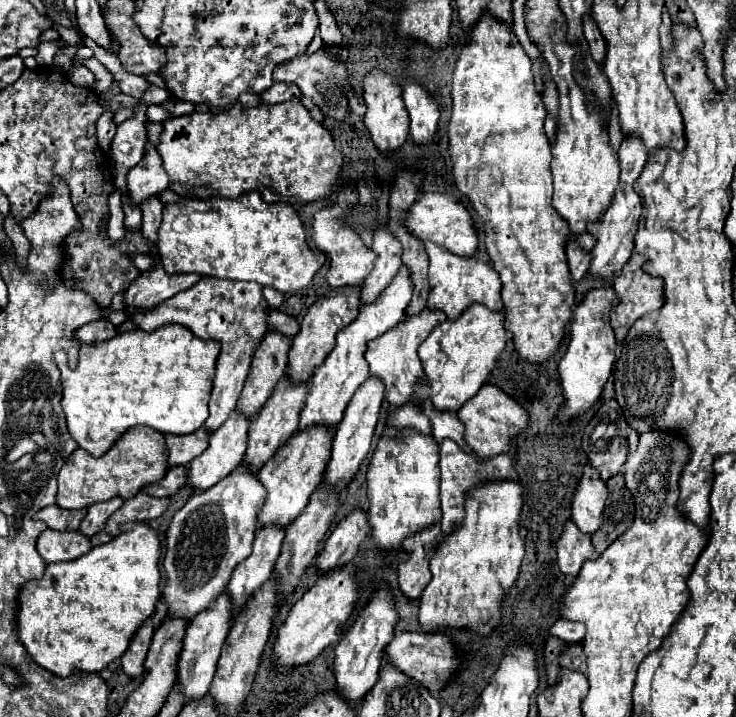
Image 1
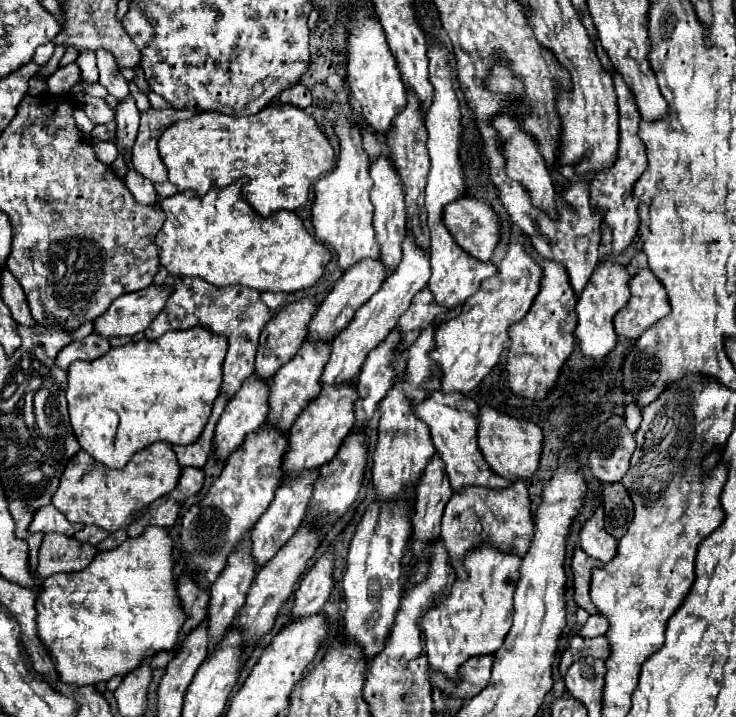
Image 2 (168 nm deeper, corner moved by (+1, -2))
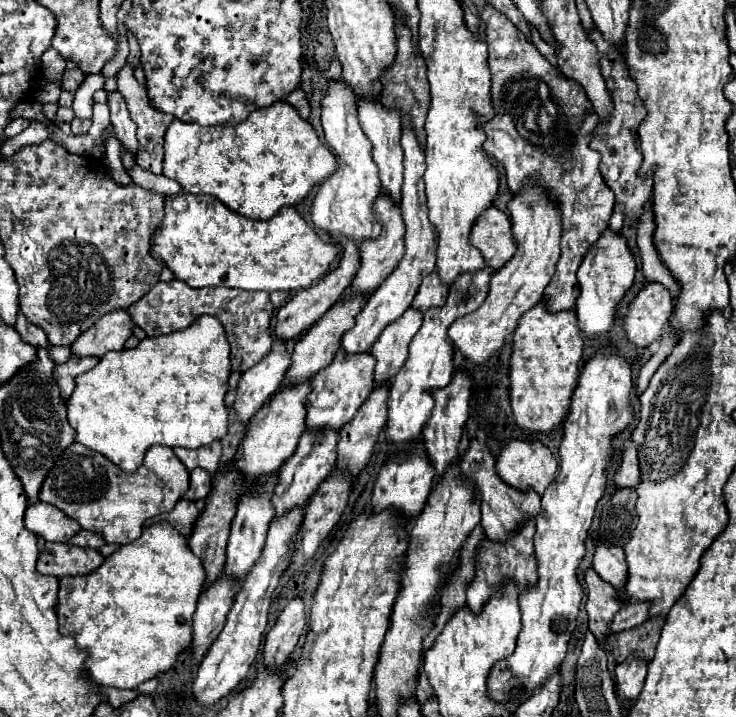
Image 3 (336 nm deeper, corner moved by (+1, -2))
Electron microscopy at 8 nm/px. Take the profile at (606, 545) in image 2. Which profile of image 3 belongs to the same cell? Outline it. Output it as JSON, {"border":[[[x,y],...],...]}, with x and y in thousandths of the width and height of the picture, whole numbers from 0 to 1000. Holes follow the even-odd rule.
{"border":[[[813,759],[807,773],[807,795],[815,801],[818,809],[832,815],[837,823],[848,823],[853,809],[853,787],[848,781],[848,767],[840,762]]]}

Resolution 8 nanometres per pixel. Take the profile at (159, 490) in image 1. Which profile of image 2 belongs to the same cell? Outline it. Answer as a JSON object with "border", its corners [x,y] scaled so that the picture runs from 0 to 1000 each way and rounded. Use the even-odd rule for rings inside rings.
{"border":[[[250,653],[245,661],[245,669],[234,686],[228,686],[228,695],[239,700],[250,700],[253,695],[264,692],[277,672],[277,658],[272,653]]]}

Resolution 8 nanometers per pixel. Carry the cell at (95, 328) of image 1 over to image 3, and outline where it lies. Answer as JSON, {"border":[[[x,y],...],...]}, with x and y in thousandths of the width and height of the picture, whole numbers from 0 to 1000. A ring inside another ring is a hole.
{"border":[[[98,497],[90,508],[73,513],[73,533],[79,536],[82,552],[84,552],[87,561],[98,552],[98,544],[103,538],[103,533],[101,533],[103,524],[128,513],[130,505],[133,505],[133,499],[125,499],[125,497],[117,497],[117,499],[101,499]]]}

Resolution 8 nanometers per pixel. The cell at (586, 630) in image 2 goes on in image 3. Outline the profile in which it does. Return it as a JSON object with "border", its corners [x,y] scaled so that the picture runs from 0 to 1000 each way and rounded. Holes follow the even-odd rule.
{"border":[[[870,840],[870,842],[848,842],[845,851],[834,859],[832,879],[834,881],[853,879],[853,876],[875,870],[880,862],[883,862],[880,859],[880,842],[875,842],[875,840]]]}

